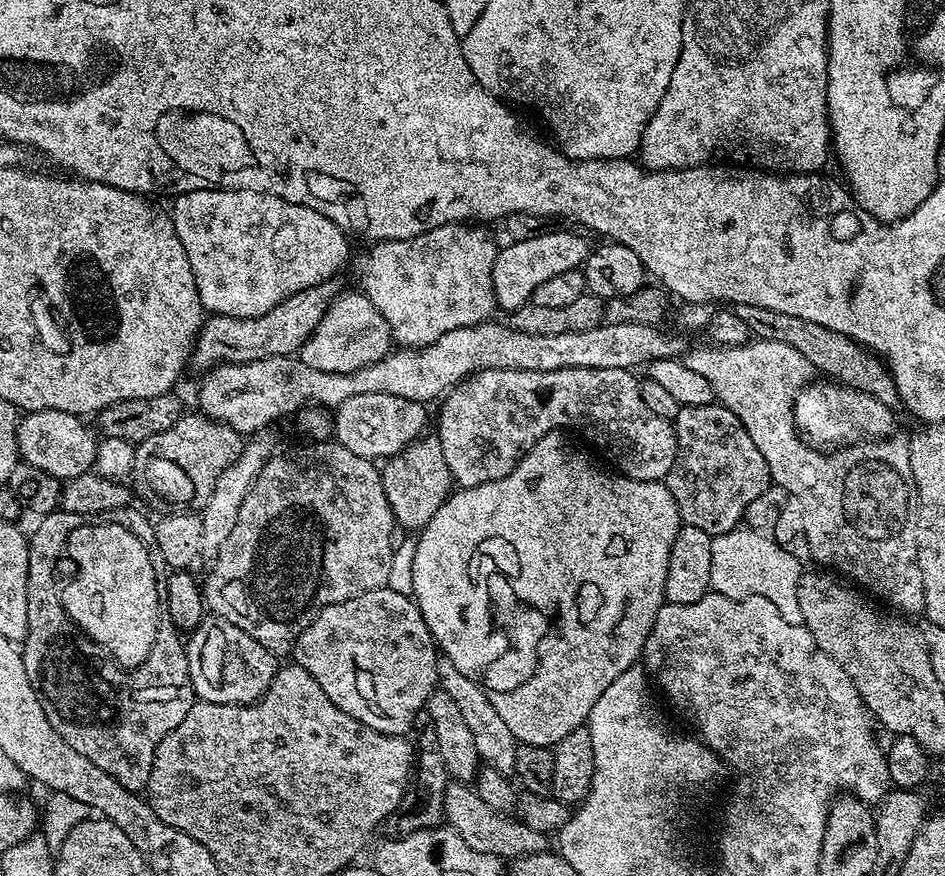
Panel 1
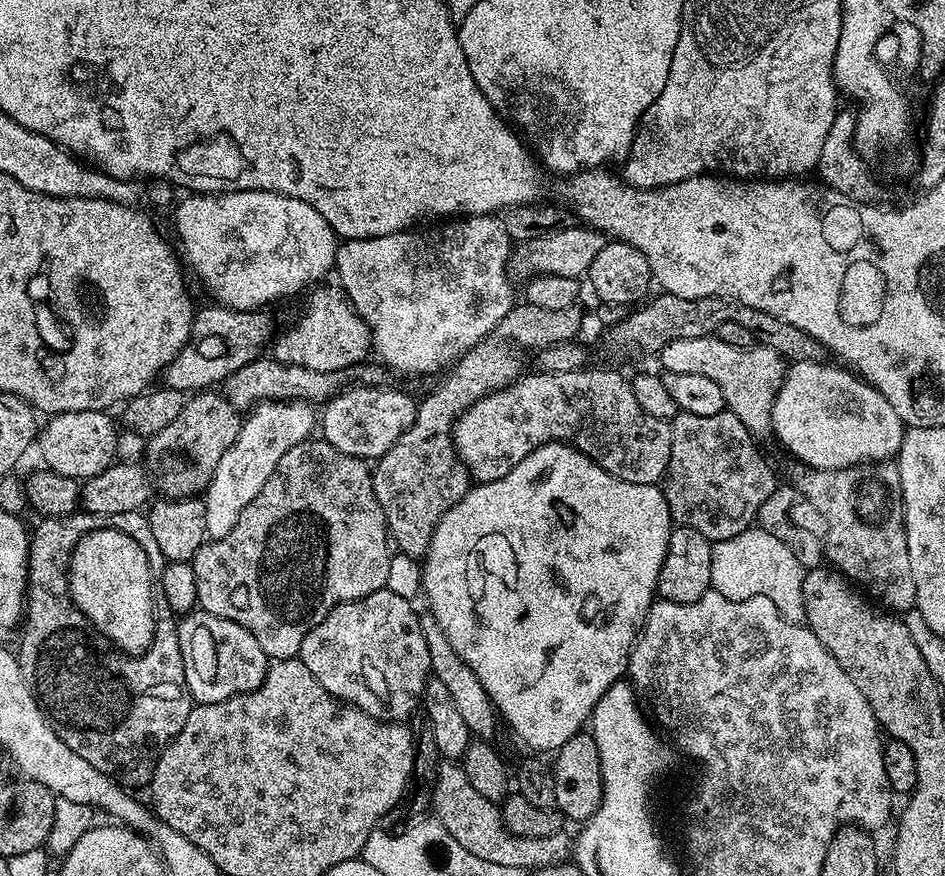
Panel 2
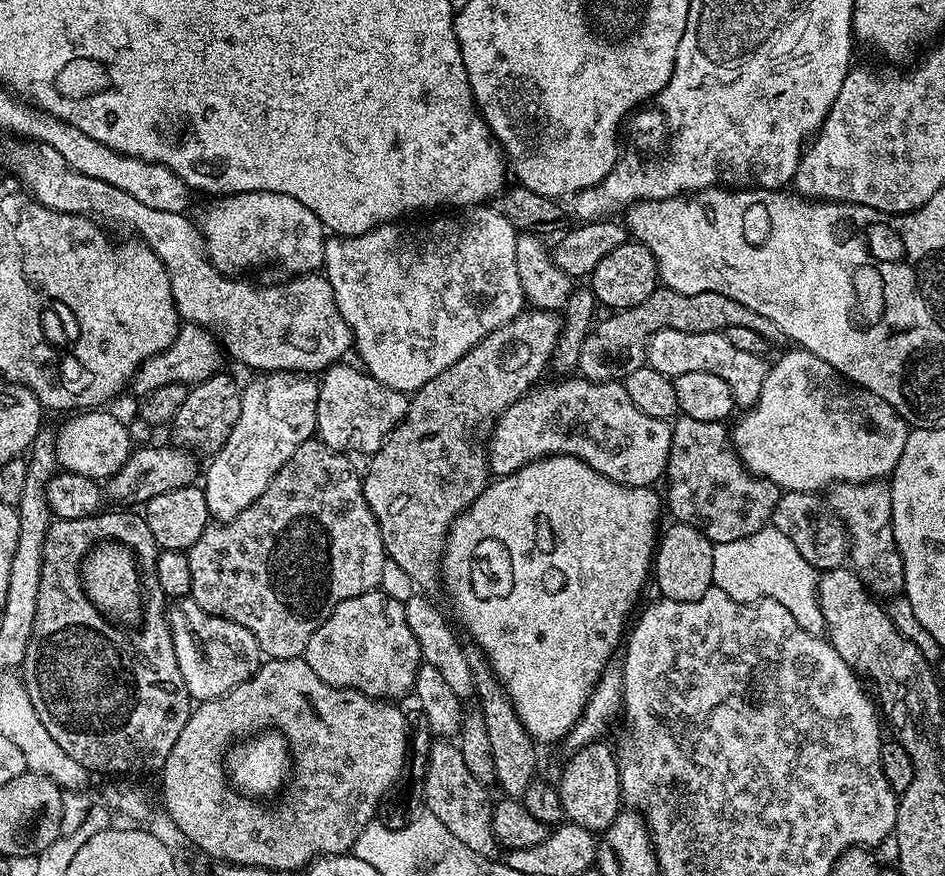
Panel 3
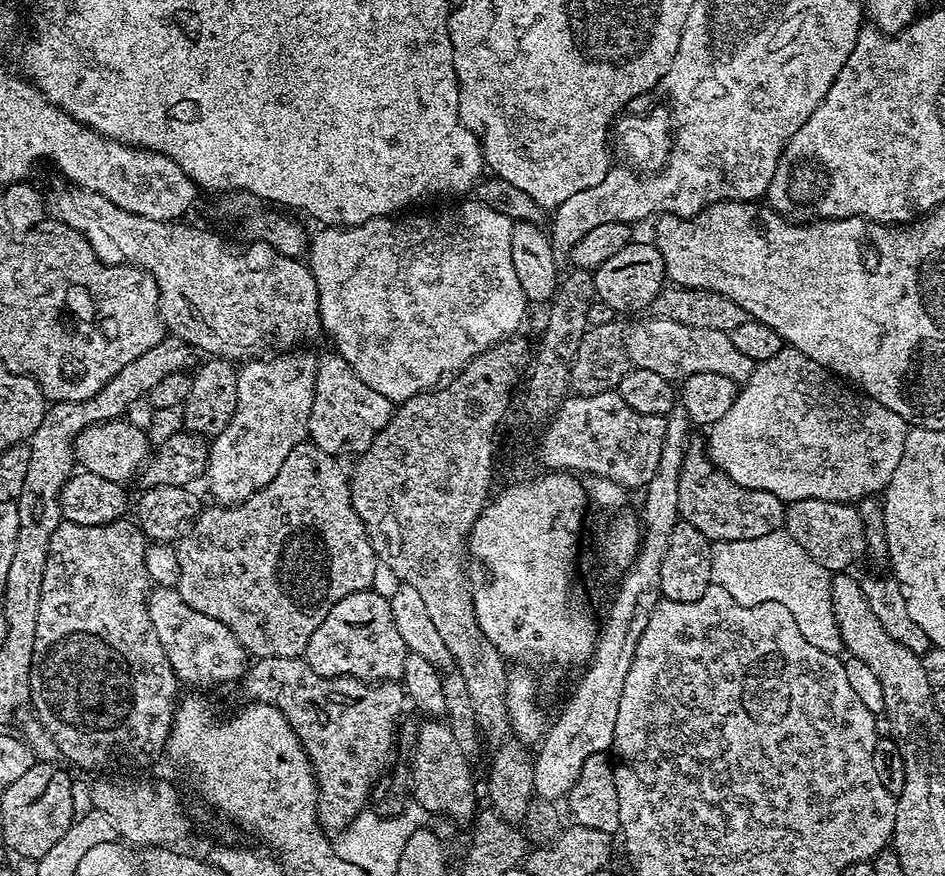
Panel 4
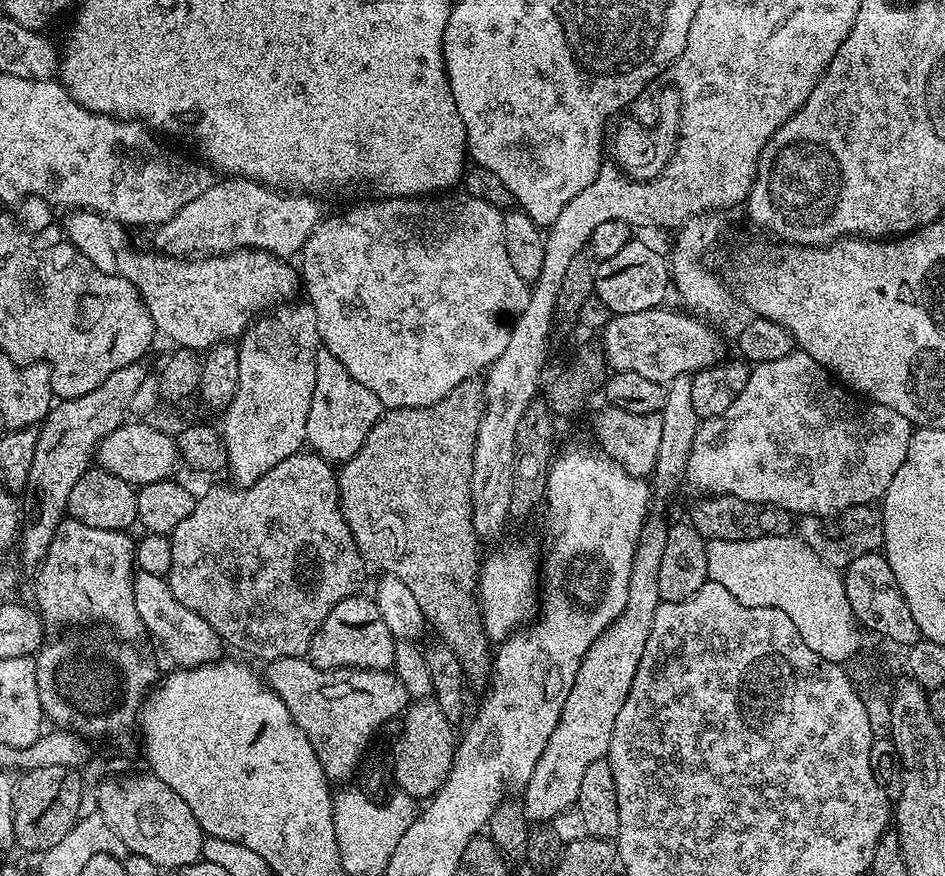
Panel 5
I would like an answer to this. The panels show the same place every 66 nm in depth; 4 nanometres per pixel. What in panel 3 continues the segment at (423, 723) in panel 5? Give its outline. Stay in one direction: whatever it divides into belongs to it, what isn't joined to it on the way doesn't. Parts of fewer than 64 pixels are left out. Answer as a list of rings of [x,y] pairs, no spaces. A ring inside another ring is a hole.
[[[437,739],[429,750],[428,764],[422,773],[422,779],[423,807],[430,814],[434,814],[434,818],[438,818],[438,822],[442,822],[442,826],[446,826],[446,830],[450,830],[454,838],[458,838],[458,842],[470,846],[470,850],[480,853],[485,858],[491,857],[491,852],[497,851],[498,848],[492,833],[494,800],[493,797],[488,797],[489,789],[482,782],[478,782],[474,774],[470,774],[459,747],[447,739]]]

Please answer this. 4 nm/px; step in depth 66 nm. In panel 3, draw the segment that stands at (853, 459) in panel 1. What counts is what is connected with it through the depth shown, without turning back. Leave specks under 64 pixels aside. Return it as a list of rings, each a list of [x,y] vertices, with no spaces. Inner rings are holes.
[[[658,330],[648,339],[646,353],[647,367],[658,370],[667,376],[691,374],[694,370],[703,370],[706,374],[715,374],[723,378],[726,386],[730,386],[730,394],[734,394],[737,405],[755,405],[758,394],[762,394],[762,382],[766,382],[770,364],[764,356],[749,354],[738,350],[727,340],[722,332],[694,334],[686,330]],[[884,480],[861,484],[834,484],[826,492],[826,503],[848,532],[848,560],[865,588],[877,598],[896,598],[904,591],[902,558],[894,542],[892,529],[892,489]]]

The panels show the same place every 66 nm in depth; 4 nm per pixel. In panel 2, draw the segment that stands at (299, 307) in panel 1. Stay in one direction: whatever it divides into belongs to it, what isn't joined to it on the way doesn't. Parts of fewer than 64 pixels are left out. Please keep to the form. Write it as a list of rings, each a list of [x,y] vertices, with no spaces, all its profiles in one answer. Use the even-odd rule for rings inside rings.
[[[211,306],[195,313],[192,318],[192,329],[182,350],[164,367],[162,373],[163,387],[173,388],[185,394],[195,394],[223,385],[232,373],[237,372],[252,360],[261,359],[260,352],[273,343],[278,327],[264,310],[251,312],[234,312],[223,306]]]

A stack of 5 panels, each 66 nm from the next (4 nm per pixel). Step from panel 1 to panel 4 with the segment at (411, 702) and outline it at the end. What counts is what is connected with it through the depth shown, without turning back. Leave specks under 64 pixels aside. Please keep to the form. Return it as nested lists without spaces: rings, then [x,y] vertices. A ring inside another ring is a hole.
[[[376,591],[349,594],[330,609],[330,614],[326,614],[322,626],[318,626],[314,634],[310,634],[310,642],[302,657],[310,666],[310,670],[323,676],[353,676],[369,682],[396,682],[403,677],[408,647],[402,640],[402,634],[398,634],[398,626],[394,624],[391,599]]]

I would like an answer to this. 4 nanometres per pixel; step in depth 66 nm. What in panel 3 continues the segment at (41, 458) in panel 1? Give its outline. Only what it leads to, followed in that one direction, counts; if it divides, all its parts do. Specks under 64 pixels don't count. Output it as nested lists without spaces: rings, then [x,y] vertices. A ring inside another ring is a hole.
[[[108,410],[77,411],[75,414],[69,415],[67,419],[65,419],[69,420],[61,426],[60,433],[58,431],[55,433],[56,462],[63,471],[77,472],[91,480],[104,482],[127,462],[128,456],[134,450],[134,440],[130,435],[129,425],[125,423],[125,421],[120,421],[118,417],[111,416],[110,413],[104,411]]]

